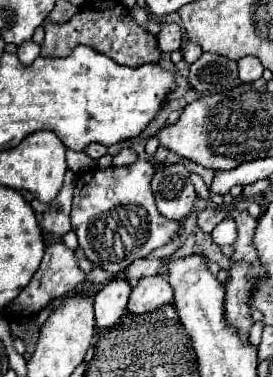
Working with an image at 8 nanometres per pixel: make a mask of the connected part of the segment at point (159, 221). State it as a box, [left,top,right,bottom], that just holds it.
[71,159,181,275]

